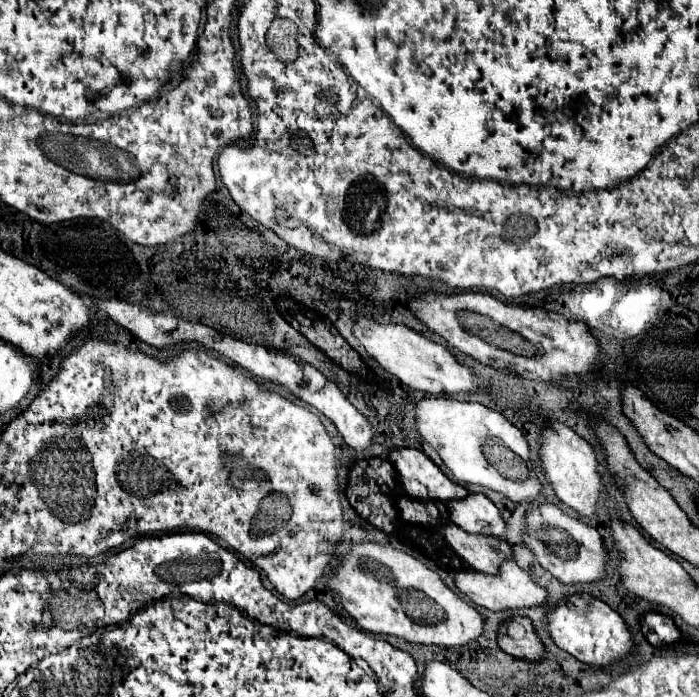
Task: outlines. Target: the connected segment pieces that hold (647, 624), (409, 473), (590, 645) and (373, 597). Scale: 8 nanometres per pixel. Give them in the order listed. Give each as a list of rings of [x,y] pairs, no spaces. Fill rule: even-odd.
[[[647,612],[643,614],[643,620],[641,620],[641,626],[643,626],[643,632],[645,636],[649,638],[649,642],[665,642],[665,644],[673,644],[681,638],[679,630],[675,628],[673,620],[665,614],[659,614],[659,612]]]
[[[393,450],[389,452],[389,462],[395,466],[405,494],[413,498],[445,502],[469,494],[461,484],[451,482],[421,450]]]
[[[587,592],[569,594],[563,600],[559,600],[557,606],[551,612],[547,612],[547,620],[547,632],[553,638],[553,642],[577,660],[593,666],[605,666],[619,658],[625,658],[633,648],[633,640],[623,618],[605,602]]]
[[[377,542],[353,544],[351,552],[343,554],[341,564],[327,578],[327,588],[339,598],[343,608],[357,620],[357,624],[373,634],[393,634],[417,644],[437,644],[453,648],[469,644],[483,632],[483,616],[477,610],[473,610],[455,592],[451,592],[443,584],[443,580],[421,560],[389,544],[377,544]]]

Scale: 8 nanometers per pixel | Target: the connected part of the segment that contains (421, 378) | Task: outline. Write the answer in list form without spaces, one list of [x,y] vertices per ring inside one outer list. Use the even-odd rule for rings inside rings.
[[[355,316],[353,334],[359,344],[367,350],[367,354],[391,376],[401,380],[413,390],[421,390],[433,396],[451,396],[457,392],[475,392],[479,390],[479,382],[473,372],[459,364],[455,356],[441,344],[431,342],[429,338],[417,334],[405,324],[383,324],[369,316]]]

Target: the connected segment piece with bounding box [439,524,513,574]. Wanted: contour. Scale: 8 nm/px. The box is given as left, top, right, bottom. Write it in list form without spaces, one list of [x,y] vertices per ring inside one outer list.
[[[445,524],[439,528],[455,554],[479,572],[497,574],[499,564],[513,558],[509,544],[501,542],[499,538],[485,538],[485,534],[465,534],[465,530],[455,524]]]

